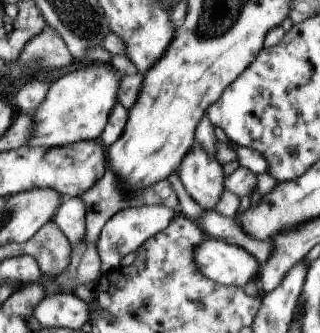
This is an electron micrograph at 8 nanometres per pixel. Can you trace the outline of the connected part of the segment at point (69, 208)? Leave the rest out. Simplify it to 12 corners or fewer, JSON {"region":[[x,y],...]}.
{"region":[[81,197],[65,198],[53,218],[72,248],[85,239]]}

